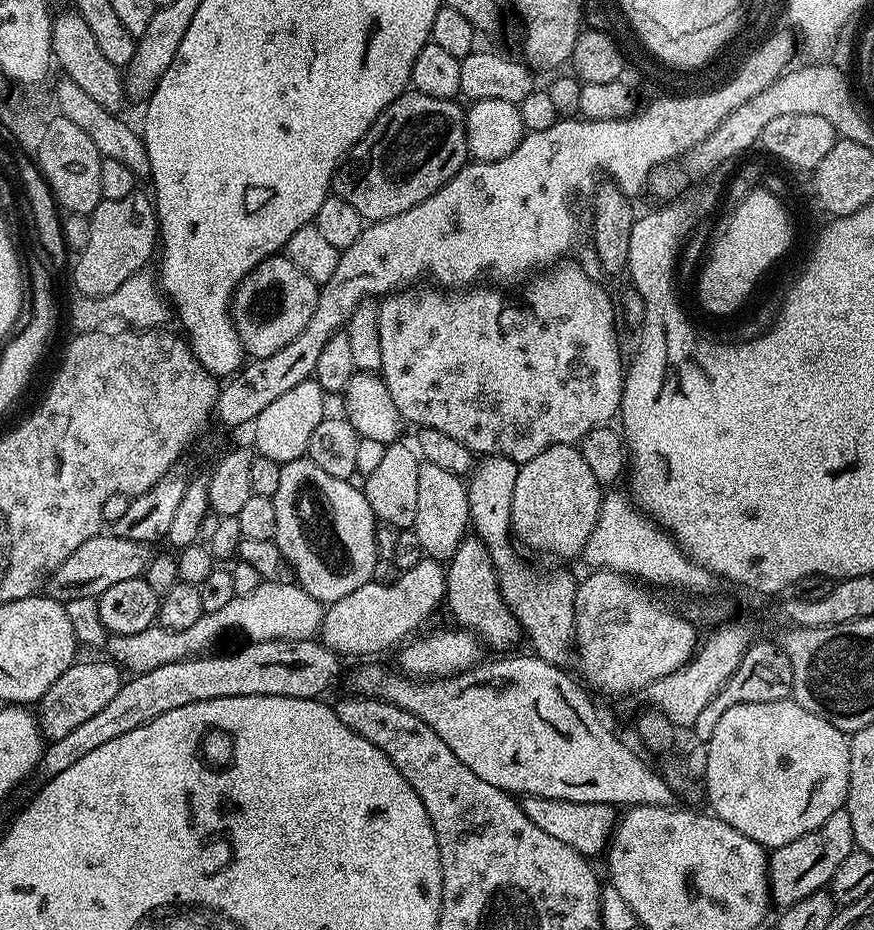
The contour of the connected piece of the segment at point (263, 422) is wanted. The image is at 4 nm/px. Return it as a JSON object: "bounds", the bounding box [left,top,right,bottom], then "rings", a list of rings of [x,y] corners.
{"bounds":[254,378,326,466],"rings":[[[314,378],[304,380],[298,386],[294,386],[294,390],[286,390],[282,398],[274,398],[274,402],[270,402],[270,406],[266,406],[266,410],[262,410],[262,414],[258,414],[254,422],[255,451],[281,466],[301,459],[308,451],[314,430],[318,430],[318,426],[326,418],[324,399],[325,390]]]}

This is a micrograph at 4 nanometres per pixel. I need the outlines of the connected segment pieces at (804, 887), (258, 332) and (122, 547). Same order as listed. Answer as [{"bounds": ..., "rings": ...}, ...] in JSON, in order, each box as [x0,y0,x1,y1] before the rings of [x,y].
[{"bounds":[766,810,855,909],"rings":[[[841,810],[834,813],[817,832],[806,834],[775,849],[766,860],[771,903],[780,904],[781,909],[789,908],[794,902],[802,902],[802,898],[831,885],[832,875],[838,870],[838,866],[842,866],[842,862],[846,862],[846,858],[854,850],[855,842],[850,814],[847,810]]]},{"bounds":[230,255,320,360],"rings":[[[287,255],[269,256],[257,268],[247,272],[236,287],[236,295],[230,309],[232,321],[236,323],[236,333],[240,335],[240,342],[244,345],[247,355],[261,360],[270,358],[270,354],[278,354],[278,350],[290,346],[290,342],[297,340],[306,330],[310,318],[314,318],[319,297],[320,288],[317,284],[309,276],[302,274],[302,270],[298,270],[298,266],[294,266],[294,262],[289,260]]]},{"bounds":[46,534,150,602],"rings":[[[101,534],[82,542],[74,554],[65,558],[59,568],[51,573],[46,584],[47,595],[53,600],[69,602],[80,600],[83,596],[99,598],[110,586],[118,586],[118,582],[141,579],[147,568],[150,556],[144,553],[145,545],[128,539],[127,535],[107,536]]]}]

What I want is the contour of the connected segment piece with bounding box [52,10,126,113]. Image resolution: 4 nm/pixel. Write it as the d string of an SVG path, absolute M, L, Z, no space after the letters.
M69 10L52 21L52 59L59 71L70 77L81 90L86 90L98 106L110 112L119 113L126 97L126 80L121 69L115 68L107 61L106 54L98 50L98 42L94 42L94 34L90 34L90 26L81 18L79 12Z

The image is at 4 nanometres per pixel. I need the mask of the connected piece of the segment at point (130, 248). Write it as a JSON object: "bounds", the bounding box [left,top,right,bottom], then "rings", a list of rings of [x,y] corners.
{"bounds":[72,210,158,297],"rings":[[[97,210],[91,213],[88,225],[90,226],[90,242],[86,250],[78,254],[80,260],[72,272],[72,280],[81,297],[105,296],[126,278],[141,271],[148,259],[153,259],[158,248],[158,221],[155,211],[148,212],[104,212]]]}

